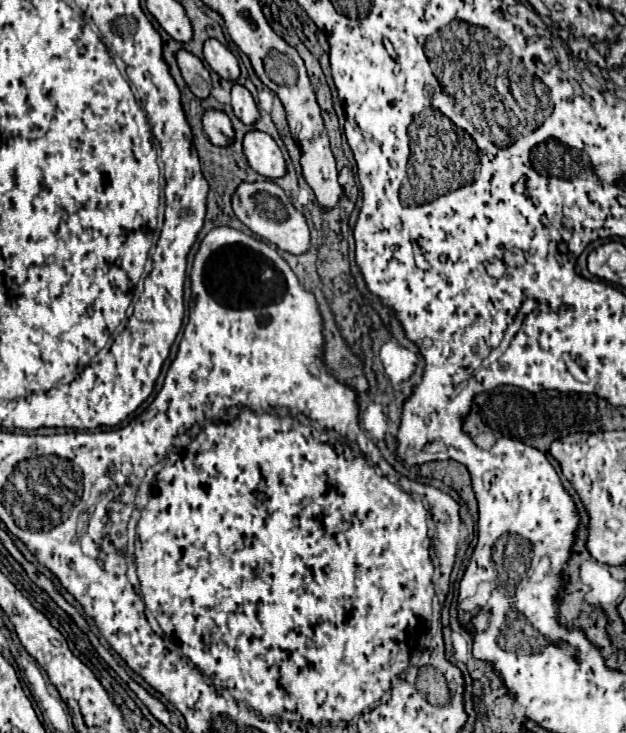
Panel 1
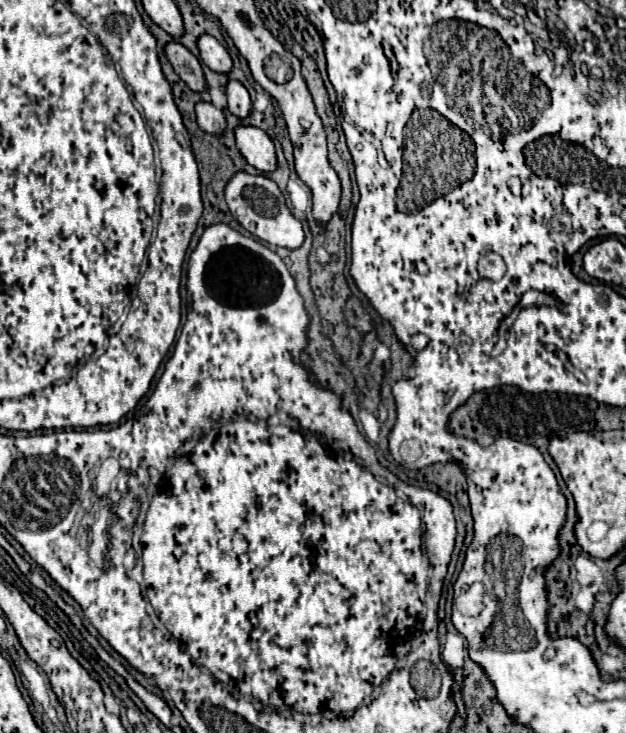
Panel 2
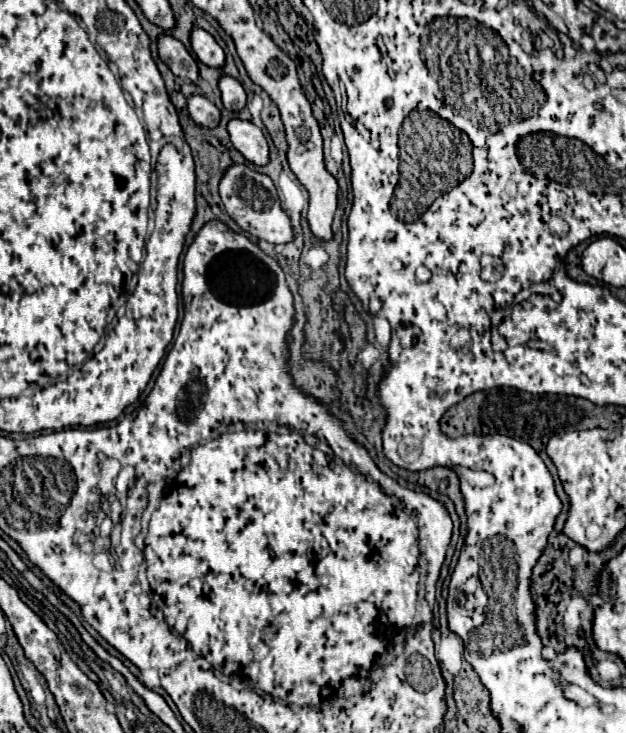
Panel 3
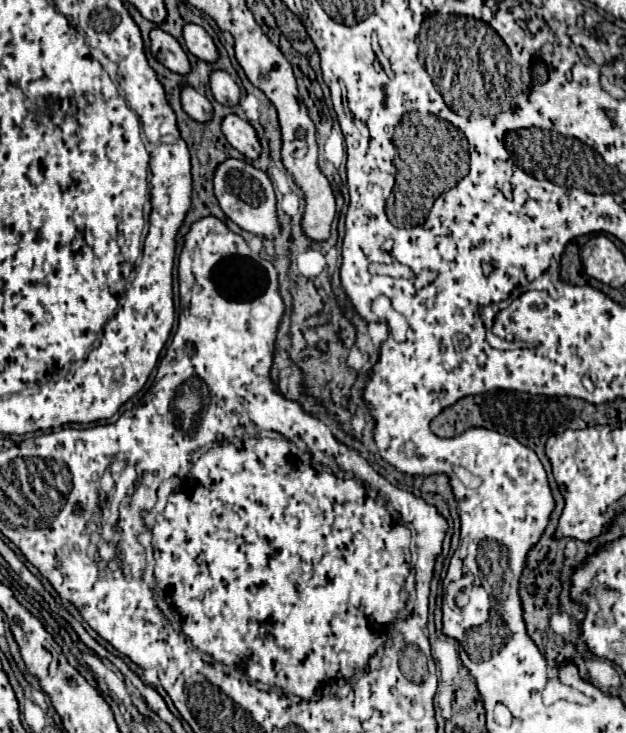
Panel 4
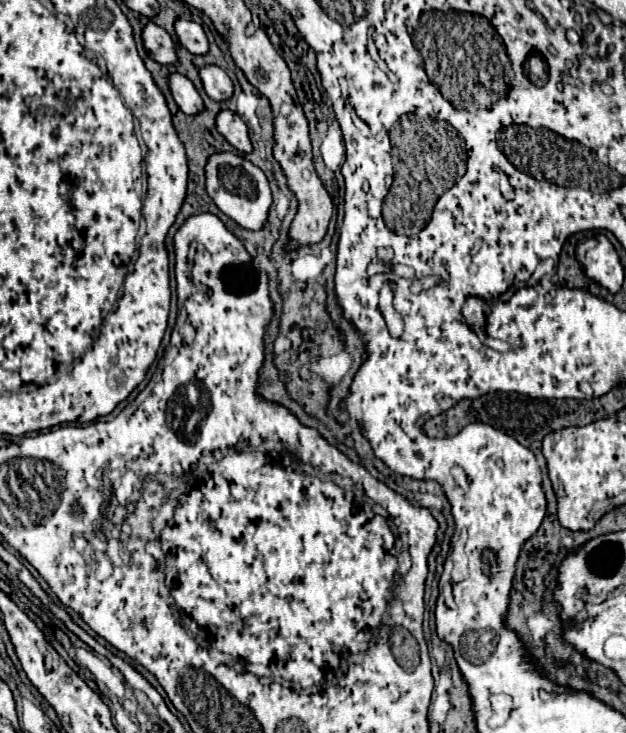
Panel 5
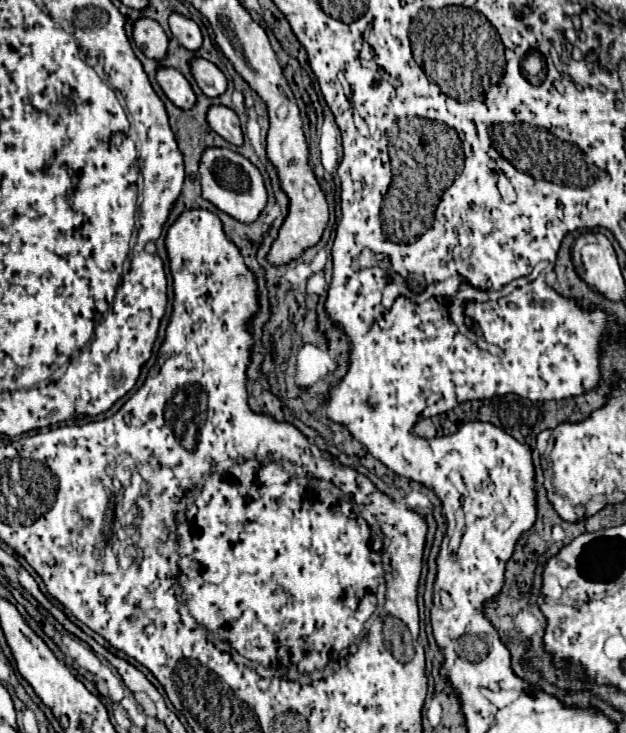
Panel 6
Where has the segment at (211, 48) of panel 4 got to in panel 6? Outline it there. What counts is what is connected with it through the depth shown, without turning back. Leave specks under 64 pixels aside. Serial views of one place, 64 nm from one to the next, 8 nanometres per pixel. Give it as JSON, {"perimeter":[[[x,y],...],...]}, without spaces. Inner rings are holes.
{"perimeter":[[[172,14],[170,16],[170,30],[174,34],[174,38],[178,38],[178,42],[188,48],[190,52],[196,52],[202,48],[202,32],[200,26],[188,18],[184,18],[182,14]]]}

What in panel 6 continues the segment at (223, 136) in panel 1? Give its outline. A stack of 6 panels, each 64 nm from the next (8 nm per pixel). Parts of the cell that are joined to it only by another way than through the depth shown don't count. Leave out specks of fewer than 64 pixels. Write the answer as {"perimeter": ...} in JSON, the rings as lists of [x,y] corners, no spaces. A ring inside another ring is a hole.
{"perimeter":[[[160,68],[158,70],[158,82],[164,90],[164,94],[174,102],[174,106],[182,110],[192,110],[196,104],[196,94],[190,86],[190,82],[174,68]]]}

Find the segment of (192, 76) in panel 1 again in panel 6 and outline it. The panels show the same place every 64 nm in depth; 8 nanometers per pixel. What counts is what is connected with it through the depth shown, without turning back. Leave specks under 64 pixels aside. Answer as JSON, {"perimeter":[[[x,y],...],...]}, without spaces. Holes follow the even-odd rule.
{"perimeter":[[[142,18],[134,24],[134,42],[148,58],[164,60],[168,54],[168,36],[160,24],[150,18]]]}

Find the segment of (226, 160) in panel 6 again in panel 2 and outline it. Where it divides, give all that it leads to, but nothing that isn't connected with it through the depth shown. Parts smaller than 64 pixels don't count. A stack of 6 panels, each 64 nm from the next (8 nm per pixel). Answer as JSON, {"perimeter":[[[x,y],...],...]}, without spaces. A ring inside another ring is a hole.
{"perimeter":[[[238,172],[226,184],[226,202],[230,206],[232,216],[252,236],[258,236],[260,240],[264,240],[268,244],[282,246],[282,248],[288,248],[288,250],[298,250],[304,244],[302,222],[292,216],[292,212],[286,206],[286,198],[284,198],[282,190],[268,176],[250,176],[246,172]]]}

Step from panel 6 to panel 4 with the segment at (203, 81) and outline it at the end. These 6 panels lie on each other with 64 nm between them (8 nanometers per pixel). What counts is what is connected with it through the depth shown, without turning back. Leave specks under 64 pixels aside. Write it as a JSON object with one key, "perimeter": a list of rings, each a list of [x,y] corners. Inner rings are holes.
{"perimeter":[[[214,70],[210,76],[210,88],[214,92],[214,98],[224,104],[224,106],[238,106],[240,104],[240,86],[234,82],[234,78],[228,72],[222,70]],[[216,74],[216,78],[214,78]]]}

